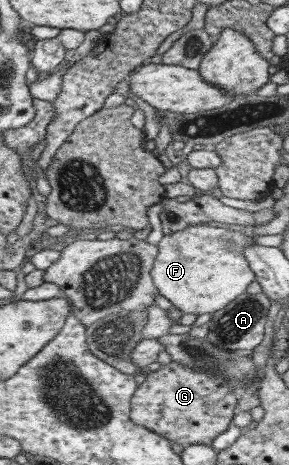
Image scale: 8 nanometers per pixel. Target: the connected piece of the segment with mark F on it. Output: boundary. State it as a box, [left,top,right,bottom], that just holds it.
[151,225,255,315]

